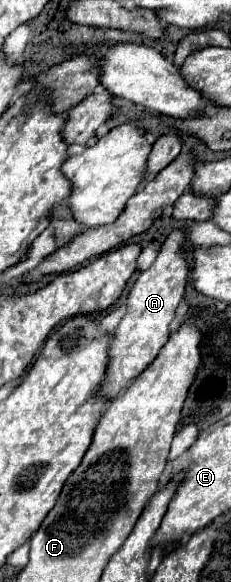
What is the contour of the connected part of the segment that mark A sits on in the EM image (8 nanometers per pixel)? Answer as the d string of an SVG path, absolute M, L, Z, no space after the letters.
M173 231L169 239L163 243L155 263L139 275L135 285L131 287L127 295L127 311L113 333L111 345L109 345L109 365L105 379L101 383L101 397L107 401L115 399L139 373L145 371L145 367L159 355L159 349L169 339L169 323L175 317L175 309L181 303L185 295L185 285L189 279L189 263L183 255L185 245L185 233Z

